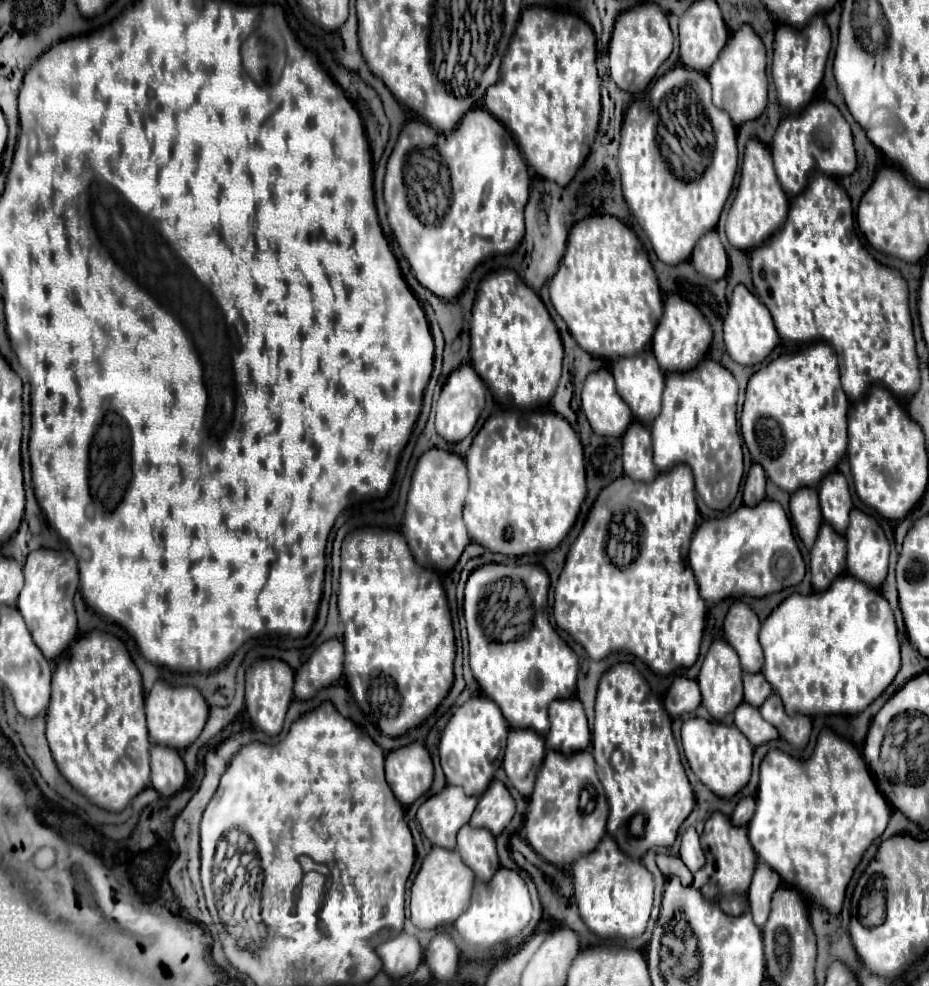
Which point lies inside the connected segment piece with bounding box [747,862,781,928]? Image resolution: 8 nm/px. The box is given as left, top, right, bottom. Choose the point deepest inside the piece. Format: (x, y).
(765, 881)

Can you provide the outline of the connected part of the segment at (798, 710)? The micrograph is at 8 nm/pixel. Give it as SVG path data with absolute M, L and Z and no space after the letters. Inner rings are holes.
M839 576L825 592L813 592L809 596L791 594L763 622L759 642L765 652L763 676L781 696L789 716L859 714L885 692L901 666L899 636L889 602L877 590L853 580L853 576ZM869 604L877 604L877 614L869 612Z

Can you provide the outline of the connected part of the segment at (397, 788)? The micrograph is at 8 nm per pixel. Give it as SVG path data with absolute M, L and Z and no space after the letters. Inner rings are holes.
M419 742L387 754L385 776L391 792L403 806L411 806L433 784L433 762Z

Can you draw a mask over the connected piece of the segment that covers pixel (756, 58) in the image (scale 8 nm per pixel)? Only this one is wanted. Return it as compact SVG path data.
M743 26L731 34L719 60L707 72L707 78L713 86L713 104L723 112L727 112L735 126L741 126L763 114L767 106L767 86L769 86L765 66L767 58L761 38L751 30L751 26Z

